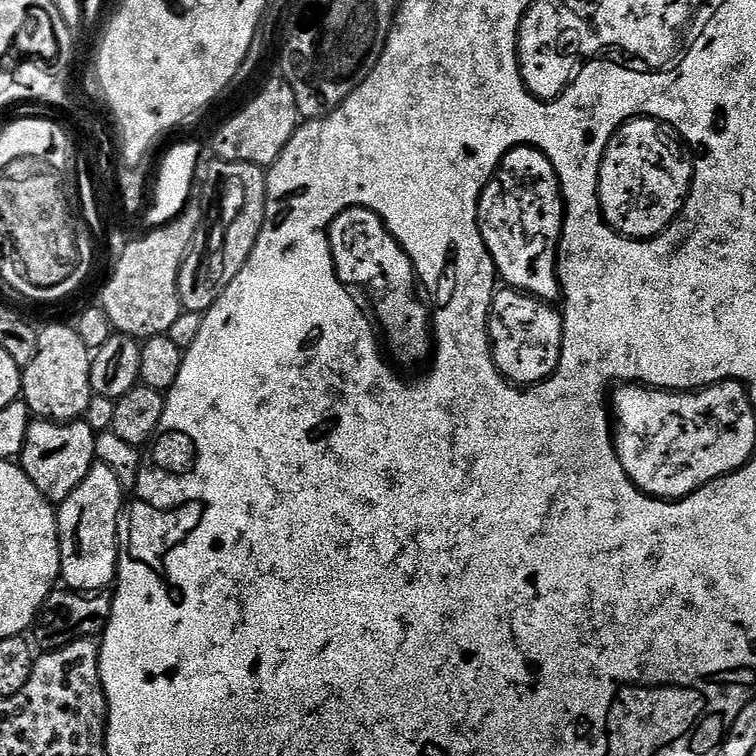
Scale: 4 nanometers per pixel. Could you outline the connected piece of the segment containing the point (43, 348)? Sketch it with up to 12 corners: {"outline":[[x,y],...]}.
{"outline":[[40,328],[23,365],[33,417],[79,420],[94,395],[77,329]]}

